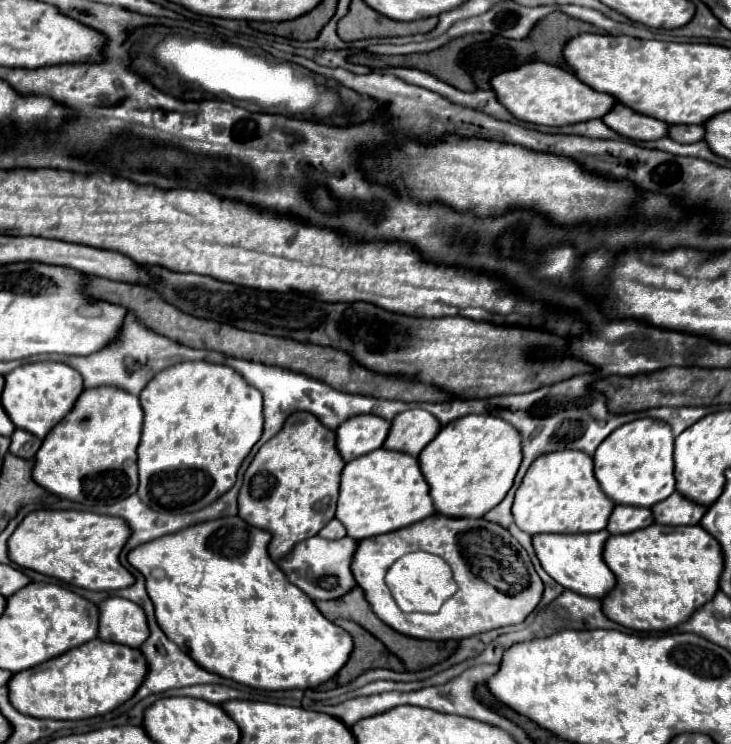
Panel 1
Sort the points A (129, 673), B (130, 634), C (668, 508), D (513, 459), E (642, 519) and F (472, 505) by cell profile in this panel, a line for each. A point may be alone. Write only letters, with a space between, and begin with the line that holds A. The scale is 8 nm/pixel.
A
B
C
D F
E

